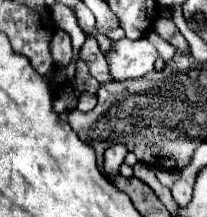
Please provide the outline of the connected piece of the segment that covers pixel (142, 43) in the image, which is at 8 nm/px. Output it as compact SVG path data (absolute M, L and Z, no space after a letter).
M123 38L115 42L115 48L107 56L113 80L127 80L127 78L141 78L153 72L159 52L149 38L141 40Z

